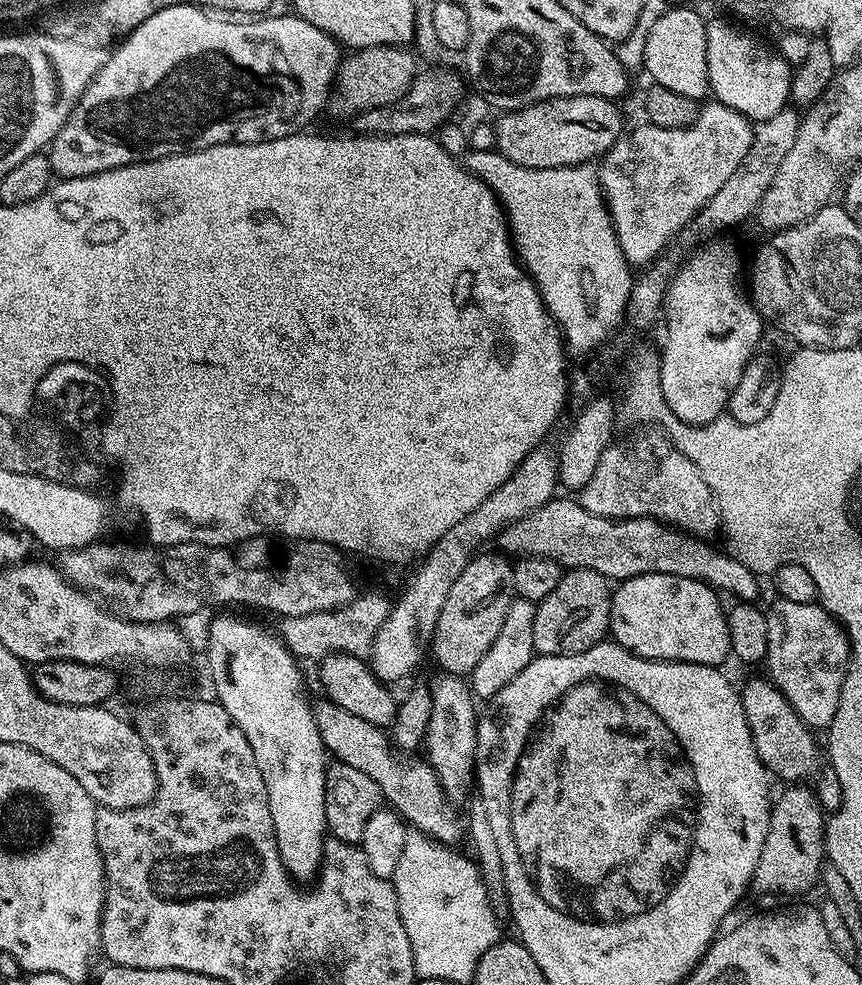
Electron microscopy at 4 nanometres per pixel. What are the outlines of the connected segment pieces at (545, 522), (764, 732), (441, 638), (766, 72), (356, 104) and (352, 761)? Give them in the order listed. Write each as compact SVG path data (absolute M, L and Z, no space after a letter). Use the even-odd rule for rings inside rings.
M553 498L550 502L546 502L538 510L534 510L529 516L523 516L517 520L512 521L511 524L502 529L498 533L498 541L500 540L499 551L507 554L512 558L519 558L522 556L541 556L542 558L550 558L550 562L558 562L561 568L567 570L570 568L585 568L586 570L598 570L598 574L602 574L610 582L619 582L621 580L629 580L635 576L641 576L642 574L674 574L675 576L681 576L682 578L694 578L695 580L701 580L704 584L709 584L710 587L716 589L717 593L725 594L729 592L730 595L736 596L737 601L740 602L752 602L757 598L756 595L760 592L760 584L758 581L757 573L751 572L746 566L742 566L742 562L738 562L733 556L729 556L727 551L718 549L712 545L707 539L699 536L690 536L687 532L681 532L679 528L673 528L669 525L662 524L658 520L652 520L648 516L642 518L634 518L633 520L611 520L610 518L602 518L598 514L590 514L590 510L586 510L581 506L579 499L572 498L572 500L560 500L561 498Z
M752 678L740 688L743 713L746 714L760 761L773 777L778 776L786 780L785 783L807 781L807 776L816 775L824 766L821 747L819 750L813 731L798 718L780 689L769 679L762 678Z
M498 552L486 553L474 556L466 569L462 570L446 598L446 606L442 606L442 614L438 614L438 626L432 635L430 656L436 659L441 673L461 678L471 674L474 666L482 662L482 654L486 654L494 638L498 638L506 610L510 610L515 599L511 561Z
M709 19L704 29L708 86L715 103L730 106L730 110L738 110L738 114L753 122L774 118L774 114L781 112L789 103L793 65L785 62L779 51L772 49L771 52L750 33L724 20Z
M395 44L361 48L355 54L345 55L340 61L340 71L336 74L336 82L332 89L331 111L341 112L345 118L351 118L357 116L359 112L365 112L378 106L390 106L390 102L398 102L398 98L402 98L402 94L406 94L406 90L410 90L416 77L418 65L416 65L415 55L417 56L417 53L411 47Z
M320 698L320 701L315 701L314 715L316 717L316 729L322 738L325 749L329 753L332 752L337 761L346 766L354 766L354 770L362 770L362 774L367 774L370 778L374 778L374 782L378 782L380 787L381 797L395 811L399 812L401 817L415 831L424 832L427 836L432 837L440 844L447 844L449 846L456 846L462 840L462 820L455 816L454 813L448 809L450 804L449 797L444 795L444 788L440 785L440 779L436 777L436 771L433 770L432 765L428 763L427 759L417 757L412 754L401 754L394 747L389 733L385 729L380 728L376 724L366 722L362 718L358 718L354 714L350 714L346 710L342 710L342 706L338 706L333 700L327 698Z

